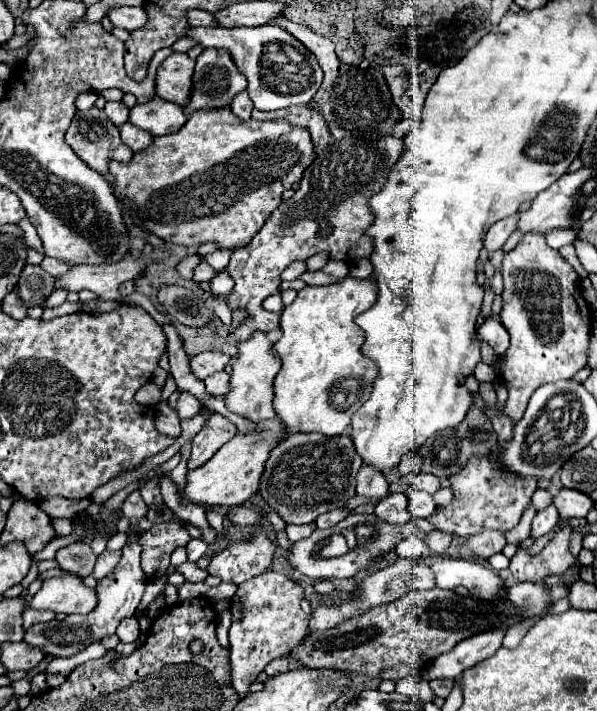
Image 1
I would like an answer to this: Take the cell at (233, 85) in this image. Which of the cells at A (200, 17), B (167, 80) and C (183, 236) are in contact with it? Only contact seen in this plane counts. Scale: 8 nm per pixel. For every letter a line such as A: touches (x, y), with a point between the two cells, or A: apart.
A: apart
B: touches (192, 84)
C: touches (208, 108)

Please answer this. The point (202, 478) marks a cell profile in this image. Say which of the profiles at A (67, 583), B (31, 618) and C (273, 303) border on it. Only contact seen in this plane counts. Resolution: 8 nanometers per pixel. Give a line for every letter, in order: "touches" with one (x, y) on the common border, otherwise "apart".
A: apart
B: apart
C: apart

